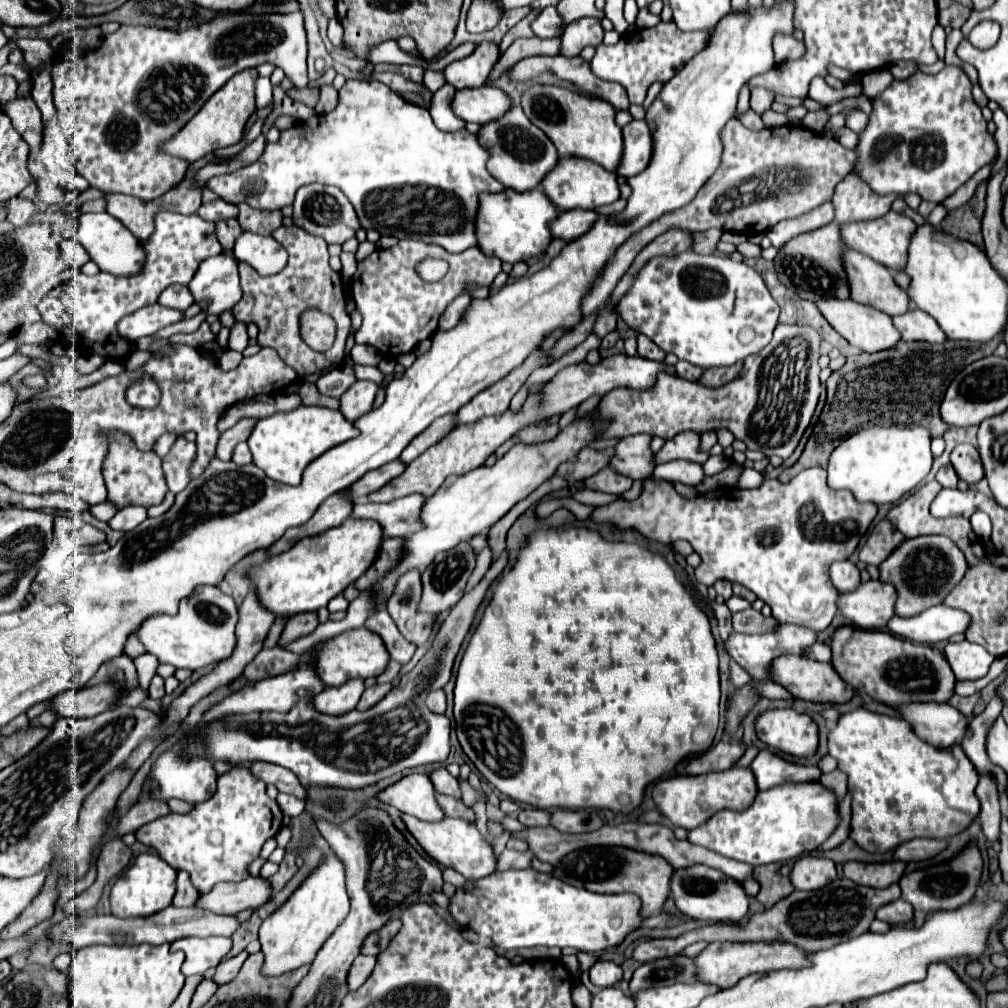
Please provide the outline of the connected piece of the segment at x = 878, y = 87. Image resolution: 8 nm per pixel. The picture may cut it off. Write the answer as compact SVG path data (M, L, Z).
M887 68L881 70L881 72L871 72L871 74L861 76L863 94L867 98L875 98L875 96L879 96L891 84L891 80L893 80L893 76L891 76L891 72Z

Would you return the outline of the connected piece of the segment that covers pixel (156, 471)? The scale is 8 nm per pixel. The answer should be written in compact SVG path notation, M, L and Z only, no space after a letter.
M116 430L108 431L109 446L103 462L103 480L107 486L107 500L117 506L117 510L137 504L137 506L155 506L161 504L167 488L165 488L165 476L161 472L161 458L155 452L141 452L135 448L133 440L128 435Z

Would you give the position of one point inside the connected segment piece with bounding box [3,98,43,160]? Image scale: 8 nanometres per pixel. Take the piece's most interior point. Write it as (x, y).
(25, 116)

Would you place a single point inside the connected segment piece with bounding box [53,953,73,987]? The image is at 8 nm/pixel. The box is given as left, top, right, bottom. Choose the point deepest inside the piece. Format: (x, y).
(62, 962)

